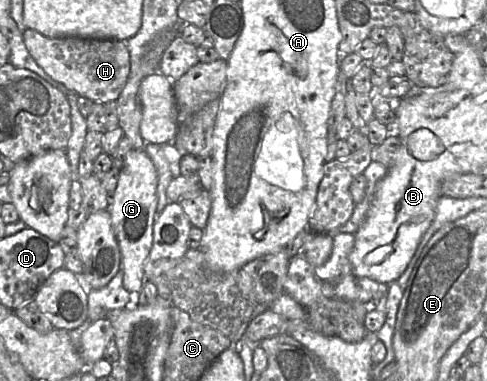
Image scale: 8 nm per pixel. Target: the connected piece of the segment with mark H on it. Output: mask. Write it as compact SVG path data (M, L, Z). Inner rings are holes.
M25 29L23 42L36 63L55 81L94 102L117 101L130 74L127 40L51 38Z

